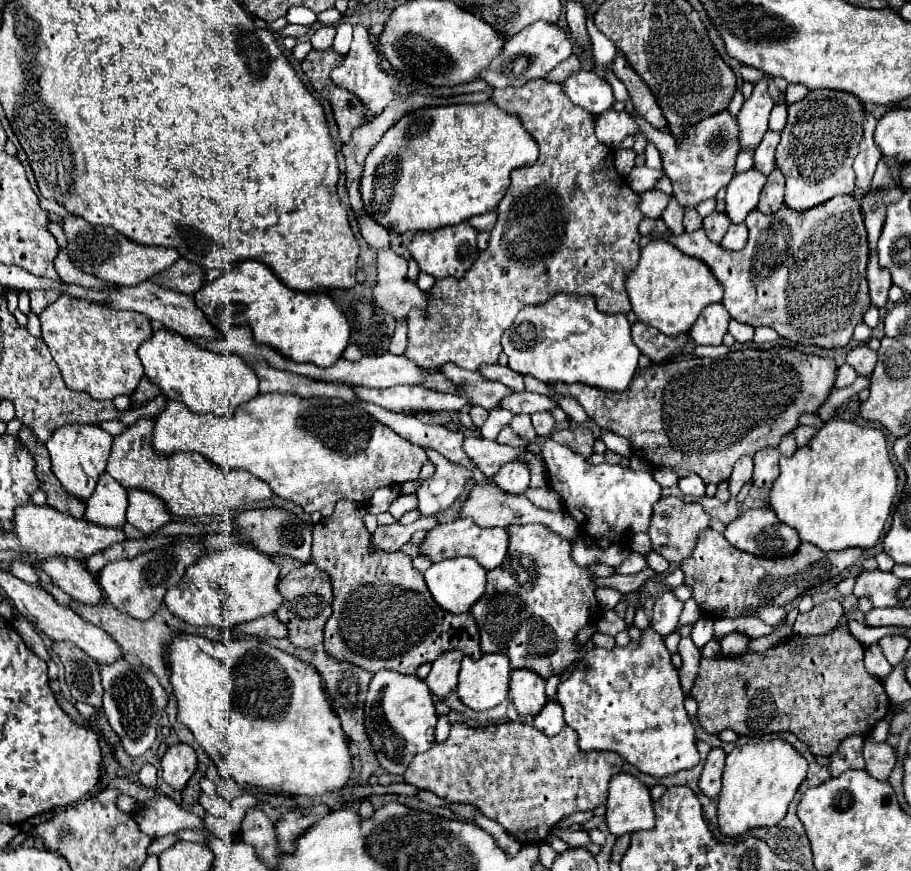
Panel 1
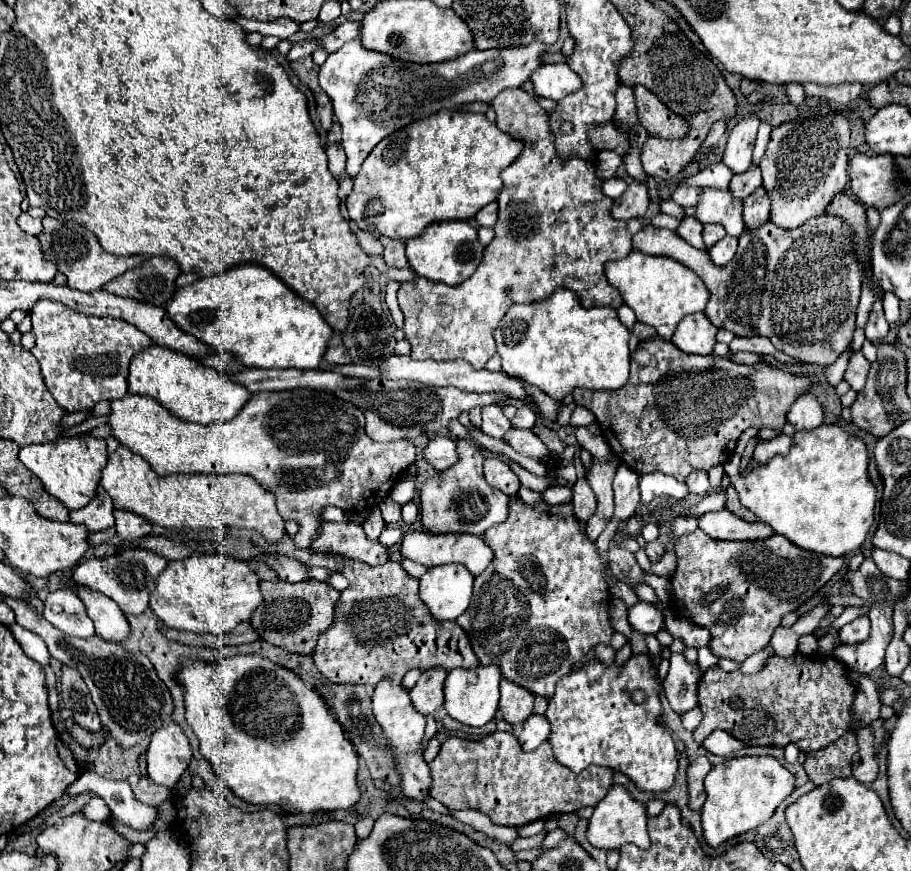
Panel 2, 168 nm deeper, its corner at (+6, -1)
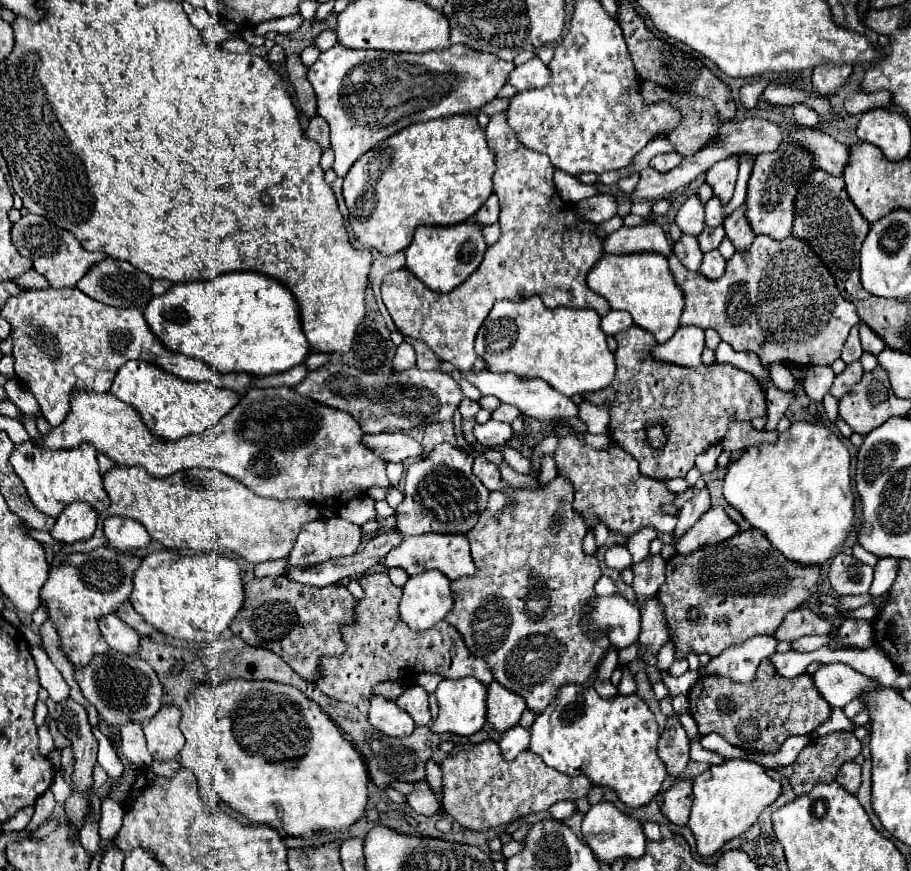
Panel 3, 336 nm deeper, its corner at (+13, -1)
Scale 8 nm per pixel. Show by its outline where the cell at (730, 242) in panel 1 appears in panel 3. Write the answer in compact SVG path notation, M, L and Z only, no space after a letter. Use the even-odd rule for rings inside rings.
M718 250L714 252L708 252L704 254L704 260L702 260L702 266L700 266L700 274L708 280L718 280L722 274L724 274L724 260L720 256Z

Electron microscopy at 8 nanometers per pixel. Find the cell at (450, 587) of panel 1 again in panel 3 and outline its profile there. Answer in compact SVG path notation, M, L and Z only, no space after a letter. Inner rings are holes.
M426 570L412 576L402 590L398 614L400 620L412 630L432 628L450 612L450 582L446 582L442 572Z

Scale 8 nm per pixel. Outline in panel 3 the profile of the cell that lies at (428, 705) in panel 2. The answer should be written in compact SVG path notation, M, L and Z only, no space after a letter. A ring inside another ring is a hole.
M410 686L396 698L398 708L408 712L416 726L428 726L432 722L428 708L428 692L422 686Z

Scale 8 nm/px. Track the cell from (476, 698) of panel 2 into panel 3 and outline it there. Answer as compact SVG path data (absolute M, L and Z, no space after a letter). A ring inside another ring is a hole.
M474 678L442 680L436 698L440 712L430 726L432 732L472 736L482 730L486 722L486 686Z

